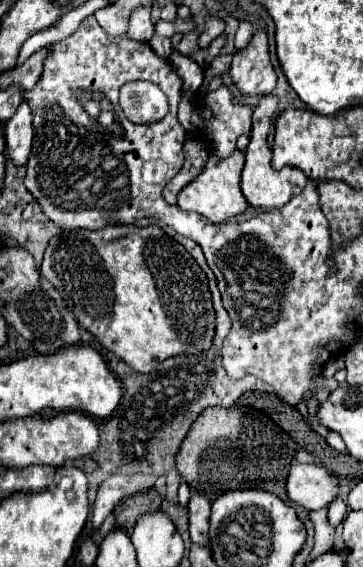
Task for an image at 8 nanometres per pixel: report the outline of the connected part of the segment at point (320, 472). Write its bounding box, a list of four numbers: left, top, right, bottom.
[285,462,339,510]

